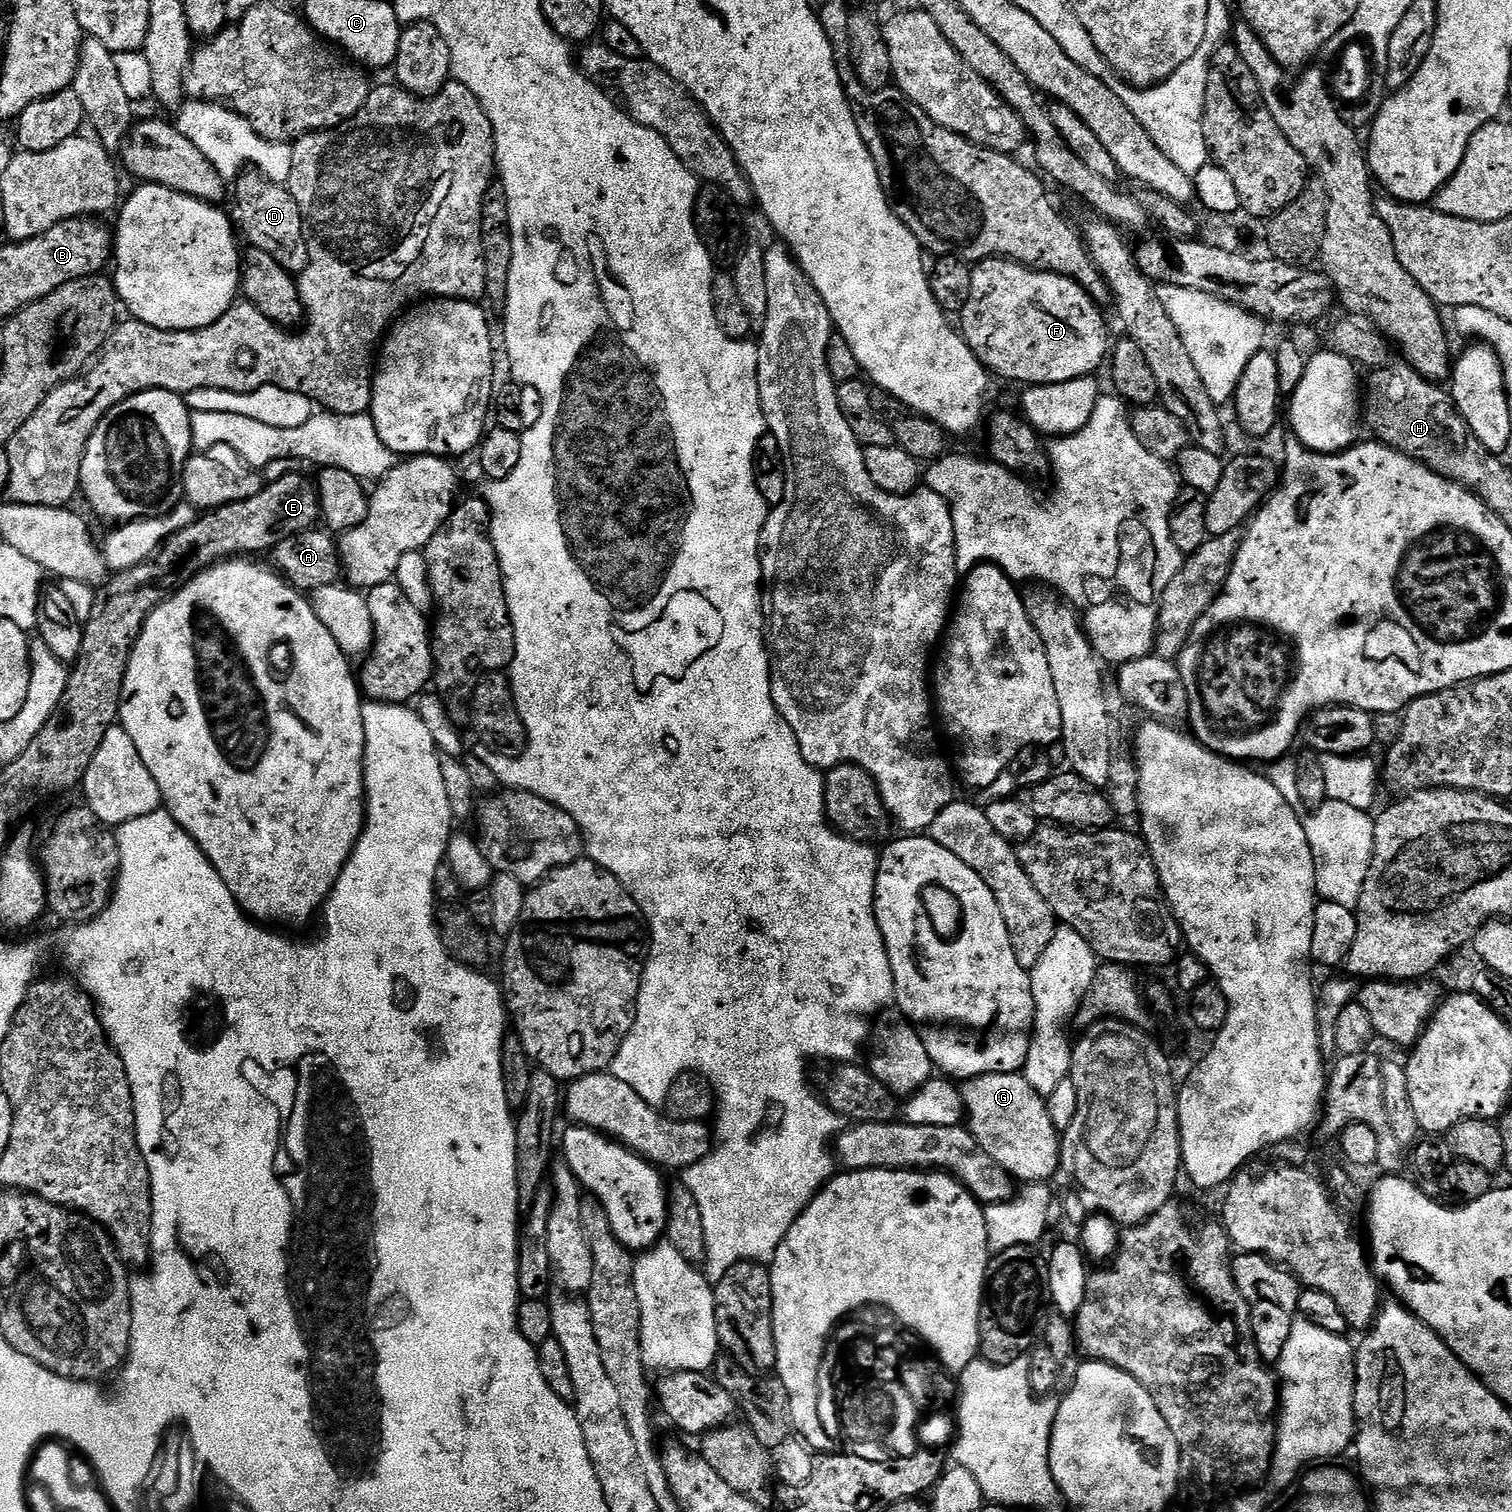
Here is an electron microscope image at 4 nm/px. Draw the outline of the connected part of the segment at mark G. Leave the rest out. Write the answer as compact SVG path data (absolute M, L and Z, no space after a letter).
M991 1072L974 1076L970 1080L963 1081L960 1088L964 1111L966 1113L966 1127L972 1133L978 1146L998 1162L1008 1175L1016 1182L1048 1182L1055 1174L1056 1168L1061 1167L1060 1162L1060 1142L1061 1133L1056 1132L1056 1124L1052 1121L1052 1116L1048 1113L1045 1097L1040 1096L1026 1082L1026 1078L1020 1072Z

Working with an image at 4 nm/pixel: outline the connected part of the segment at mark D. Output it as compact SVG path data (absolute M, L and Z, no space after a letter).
M245 170L236 177L236 212L239 231L249 241L251 247L270 254L282 266L293 274L306 270L308 265L308 233L304 231L304 219L298 210L298 202L288 193L283 184L275 184L261 172Z

